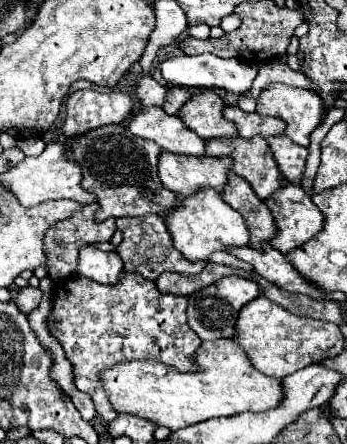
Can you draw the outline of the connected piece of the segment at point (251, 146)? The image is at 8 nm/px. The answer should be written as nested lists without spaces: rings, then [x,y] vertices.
[[[239,136],[237,138],[215,138],[213,142],[207,142],[207,154],[215,156],[215,158],[229,156],[233,160],[231,170],[237,176],[245,178],[261,200],[267,200],[269,194],[281,190],[287,184],[287,178],[281,174],[281,170],[279,170],[277,162],[275,162],[275,158],[271,154],[271,148],[269,148],[265,138],[249,138],[249,140],[239,138]]]

